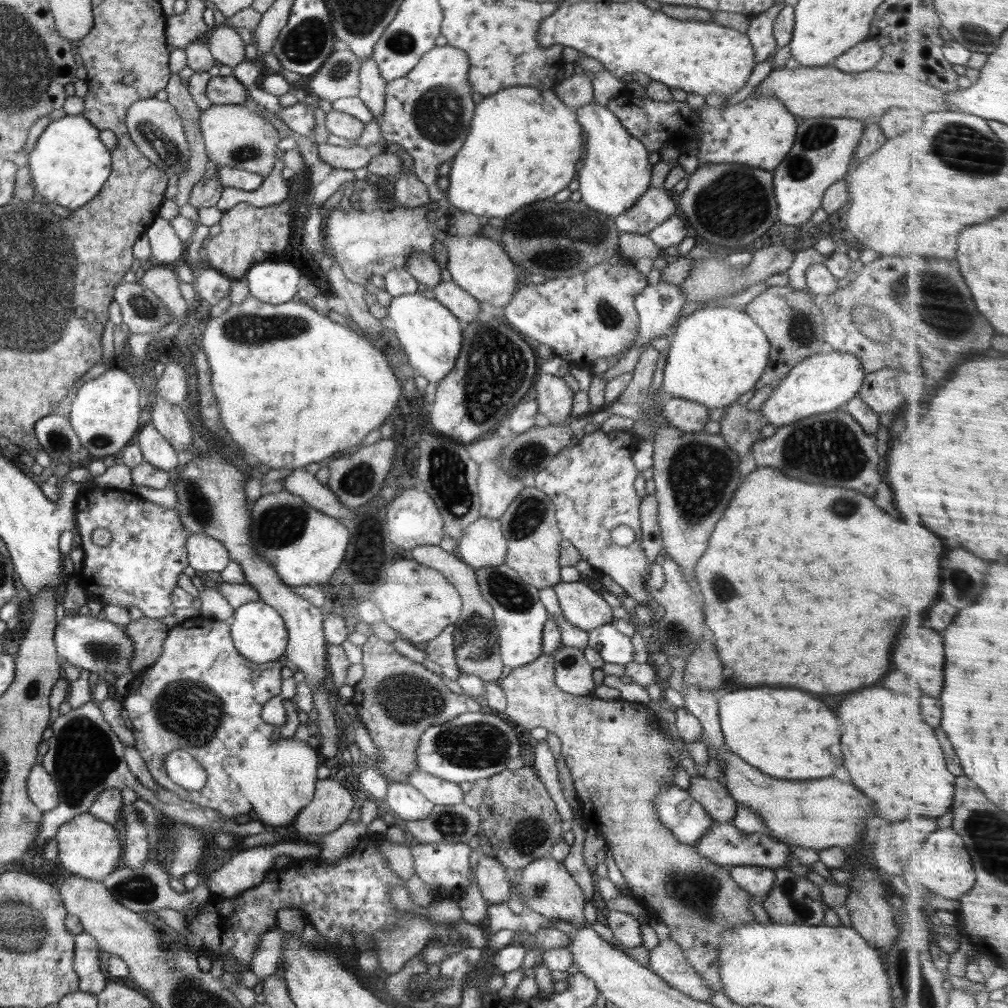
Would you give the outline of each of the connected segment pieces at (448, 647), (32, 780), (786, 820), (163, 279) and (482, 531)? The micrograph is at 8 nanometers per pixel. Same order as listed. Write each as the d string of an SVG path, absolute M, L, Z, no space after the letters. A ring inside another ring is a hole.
M455 626L446 627L435 639L429 640L424 652L428 659L440 666L444 679L458 680L462 673L456 662L453 632Z
M37 763L31 768L27 778L27 793L32 802L42 811L52 810L60 799L57 784L50 773Z
M686 683L682 688L686 709L701 722L707 750L713 752L723 764L723 778L720 781L737 803L743 804L762 818L774 839L789 846L817 851L833 846L842 847L845 852L858 848L860 840L865 837L862 832L866 830L866 820L874 816L874 808L870 800L862 796L862 792L858 792L852 784L842 784L836 778L778 780L758 772L754 766L740 760L725 743L719 721L719 693L698 689Z
M155 263L154 268L148 269L141 280L142 286L151 290L169 308L173 320L183 318L188 313L188 306L178 287L181 281L177 275L166 266Z
M485 516L465 528L456 548L458 558L472 569L504 563L506 551L501 522Z

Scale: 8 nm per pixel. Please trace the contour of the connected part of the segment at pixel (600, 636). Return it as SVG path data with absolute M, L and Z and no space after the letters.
M610 623L589 632L588 646L594 648L608 664L620 664L625 667L635 661L631 638L620 633Z

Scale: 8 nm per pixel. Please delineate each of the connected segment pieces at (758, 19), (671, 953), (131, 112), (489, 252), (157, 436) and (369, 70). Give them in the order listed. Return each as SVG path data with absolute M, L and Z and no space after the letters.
M778 7L770 8L751 18L746 34L754 49L755 64L774 56L779 47L773 35L773 24L777 17Z
M670 937L649 950L649 968L662 977L671 987L692 998L709 1002L714 994L706 981L688 964L682 949Z
M156 97L137 101L128 110L125 126L138 150L167 175L180 176L188 168L190 155L181 118L167 101L162 102Z
M476 235L452 236L445 241L448 247L448 267L452 281L469 292L478 302L488 302L494 307L508 306L517 291L517 267L509 254L504 250L496 236L480 237Z
M150 422L139 429L137 445L143 460L156 468L172 473L178 466L178 455L174 447L154 428Z
M372 57L360 61L360 89L358 98L366 104L373 118L384 114L387 83L378 70Z

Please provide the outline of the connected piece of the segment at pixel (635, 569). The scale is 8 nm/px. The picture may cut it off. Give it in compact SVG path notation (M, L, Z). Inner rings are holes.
M596 430L586 433L582 440L570 449L564 449L558 453L544 470L534 475L534 487L546 493L555 504L556 520L562 535L562 539L568 540L578 550L582 561L586 561L597 574L614 580L624 590L624 593L631 596L636 603L646 606L654 606L651 595L653 591L645 586L645 581L650 578L648 574L648 560L640 548L641 520L640 503L634 480L640 474L634 466L633 454L639 446L639 437L634 436L626 430L612 430L605 433ZM620 525L630 526L636 532L636 540L630 546L618 546L612 542L612 529Z

